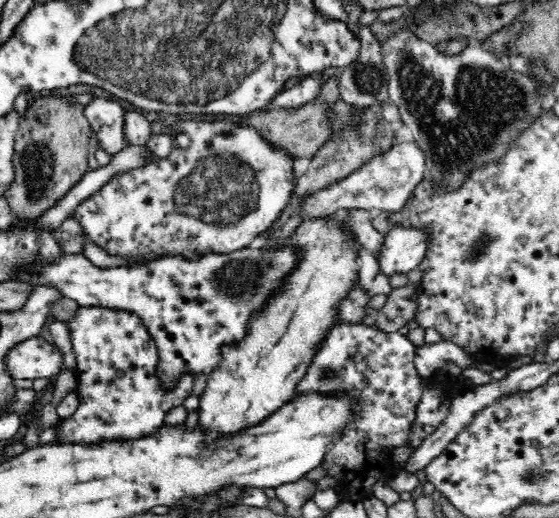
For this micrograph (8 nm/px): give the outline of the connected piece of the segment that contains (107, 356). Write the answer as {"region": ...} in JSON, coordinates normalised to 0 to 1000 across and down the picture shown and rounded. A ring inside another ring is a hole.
{"region":[[[141,591],[131,610],[113,624],[127,647],[123,658],[134,683],[134,734],[140,739],[134,755],[143,778],[131,803],[109,815],[100,842],[106,853],[166,857],[182,847],[247,846],[274,838],[284,822],[292,822],[295,799],[309,784],[324,784],[345,757],[347,730],[338,722],[320,722],[309,749],[297,749],[290,741],[283,722],[286,689],[281,662],[240,602],[190,591]]]}

